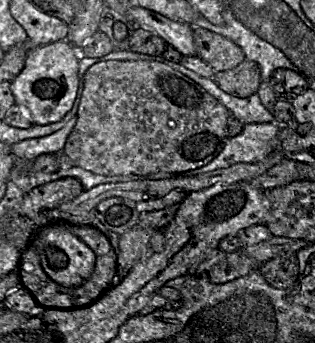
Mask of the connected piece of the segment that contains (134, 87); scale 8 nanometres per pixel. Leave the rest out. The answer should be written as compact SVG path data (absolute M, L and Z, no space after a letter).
M145 60L101 61L93 64L85 73L84 89L76 114L77 122L69 134L62 152L73 161L74 166L78 166L95 174L105 176L148 175L157 172L176 173L188 171L208 164L222 151L226 140L228 139L226 127L227 121L231 116L230 111L222 103L210 95L195 81L164 64Z

